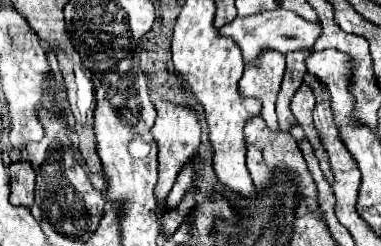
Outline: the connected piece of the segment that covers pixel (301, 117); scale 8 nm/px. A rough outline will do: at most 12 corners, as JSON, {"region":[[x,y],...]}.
{"region":[[303,82],[291,100],[295,120],[311,142],[327,182],[333,182],[327,152],[311,118],[315,96]]}

